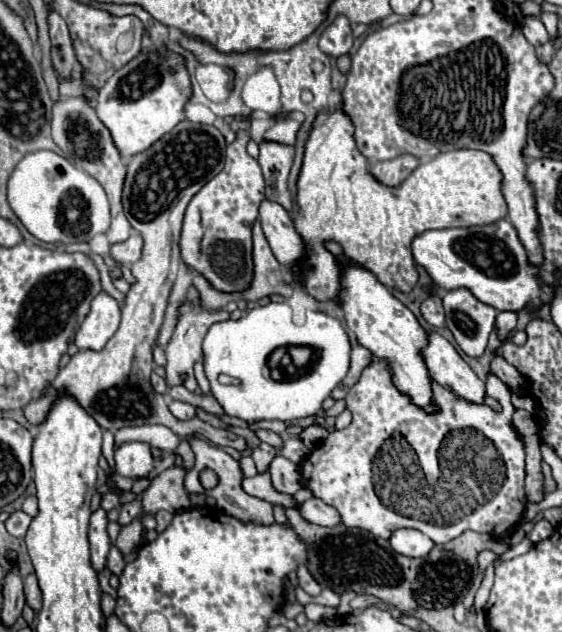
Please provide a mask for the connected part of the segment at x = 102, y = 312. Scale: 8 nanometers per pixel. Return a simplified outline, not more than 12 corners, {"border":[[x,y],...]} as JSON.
{"border":[[101,291],[75,333],[79,349],[103,349],[119,327],[119,303]]}

